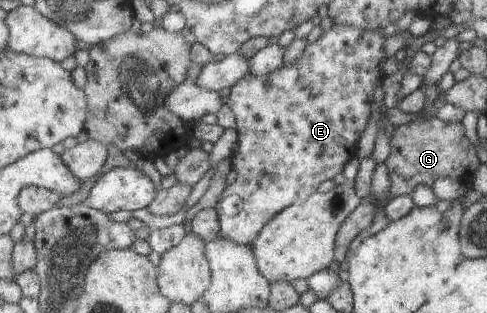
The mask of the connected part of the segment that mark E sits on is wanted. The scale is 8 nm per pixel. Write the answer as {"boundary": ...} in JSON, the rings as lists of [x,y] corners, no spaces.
{"boundary":[[[334,23],[334,26],[324,32],[317,41],[308,45],[304,56],[298,62],[290,66],[284,66],[279,71],[273,72],[268,76],[258,77],[248,75],[232,88],[228,104],[237,116],[236,129],[239,132],[239,148],[232,159],[233,166],[238,172],[238,178],[235,183],[226,189],[226,192],[222,195],[220,204],[216,208],[221,218],[222,236],[236,241],[238,244],[252,246],[262,234],[267,224],[270,224],[281,212],[284,212],[291,206],[304,204],[310,196],[317,192],[316,190],[320,190],[320,184],[324,184],[326,180],[334,180],[342,172],[345,172],[350,159],[354,158],[357,153],[358,141],[360,140],[360,136],[362,136],[362,132],[366,132],[366,128],[370,124],[370,119],[372,118],[372,106],[370,104],[374,100],[374,92],[378,88],[378,80],[382,78],[383,83],[385,78],[385,75],[382,75],[382,68],[380,68],[380,60],[385,58],[383,48],[385,40],[382,32],[379,30],[361,29],[350,25],[338,25]]]}

